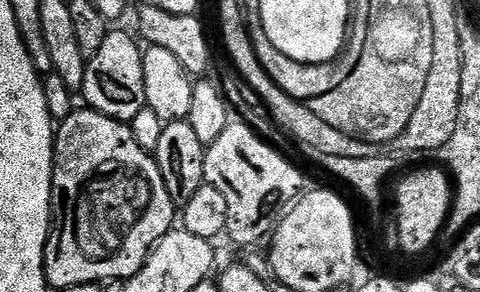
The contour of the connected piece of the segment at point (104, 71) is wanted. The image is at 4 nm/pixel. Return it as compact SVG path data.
M110 31L102 47L98 47L98 55L87 58L86 79L82 90L82 97L88 100L85 101L87 108L96 109L102 115L125 123L132 122L134 115L138 115L138 111L142 111L148 104L144 55L137 38L129 33Z

